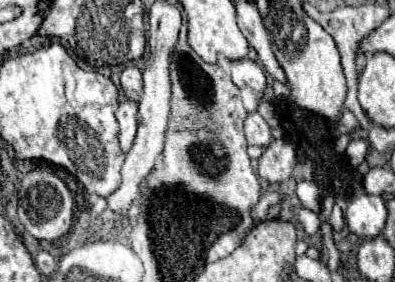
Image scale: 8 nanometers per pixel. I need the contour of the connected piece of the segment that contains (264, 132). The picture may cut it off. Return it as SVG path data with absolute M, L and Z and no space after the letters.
M251 113L245 119L245 135L247 135L247 143L249 145L267 147L273 141L271 127L269 127L269 123L259 113Z

